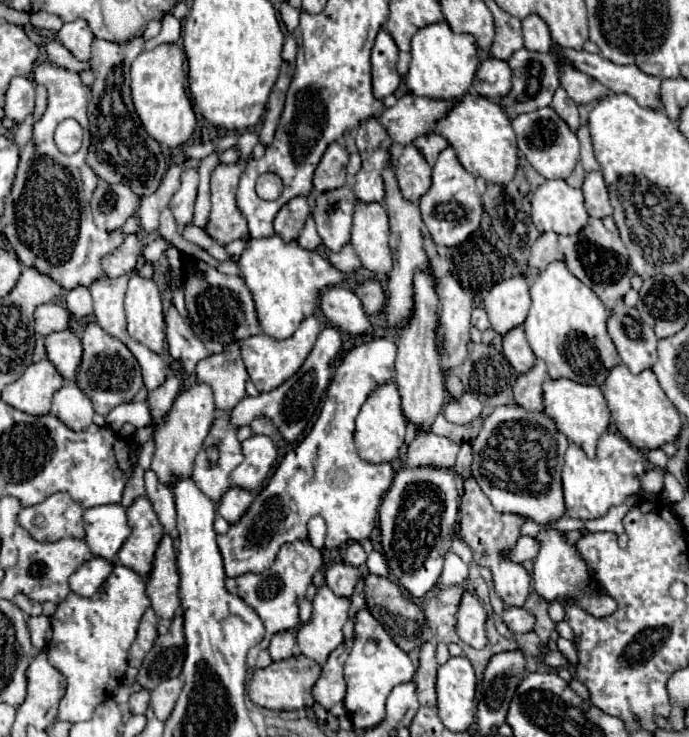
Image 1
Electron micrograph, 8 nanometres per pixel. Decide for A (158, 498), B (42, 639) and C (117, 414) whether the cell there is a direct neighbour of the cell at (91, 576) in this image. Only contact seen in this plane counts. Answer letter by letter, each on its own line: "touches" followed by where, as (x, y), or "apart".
A: apart
B: apart
C: apart

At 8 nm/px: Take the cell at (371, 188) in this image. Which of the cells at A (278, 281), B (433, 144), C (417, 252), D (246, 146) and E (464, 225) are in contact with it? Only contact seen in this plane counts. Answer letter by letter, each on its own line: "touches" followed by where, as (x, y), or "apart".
A: apart
B: apart
C: touches (383, 181)
D: apart
E: apart

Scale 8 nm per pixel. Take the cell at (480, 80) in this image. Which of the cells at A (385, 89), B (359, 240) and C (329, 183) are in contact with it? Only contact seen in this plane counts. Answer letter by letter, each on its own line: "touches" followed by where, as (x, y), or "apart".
A: apart
B: apart
C: apart

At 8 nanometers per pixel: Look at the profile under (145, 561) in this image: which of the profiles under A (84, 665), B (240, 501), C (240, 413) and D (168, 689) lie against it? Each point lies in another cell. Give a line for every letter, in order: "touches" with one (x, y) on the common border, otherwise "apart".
A: touches (131, 568)
B: apart
C: apart
D: apart

